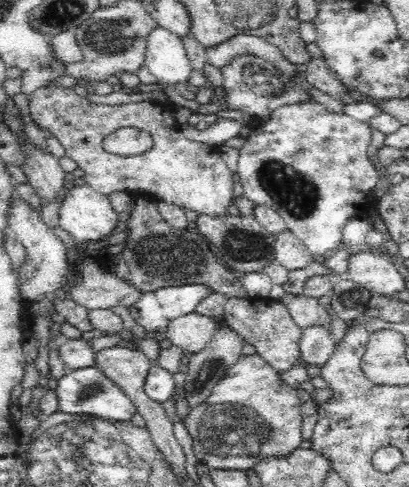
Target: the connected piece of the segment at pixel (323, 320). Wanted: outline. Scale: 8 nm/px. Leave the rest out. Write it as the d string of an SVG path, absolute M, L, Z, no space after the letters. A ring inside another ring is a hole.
M285 291L279 301L286 305L296 326L302 328L319 326L323 330L330 329L331 332L330 315L328 315L326 307L318 302L318 299L294 295Z

